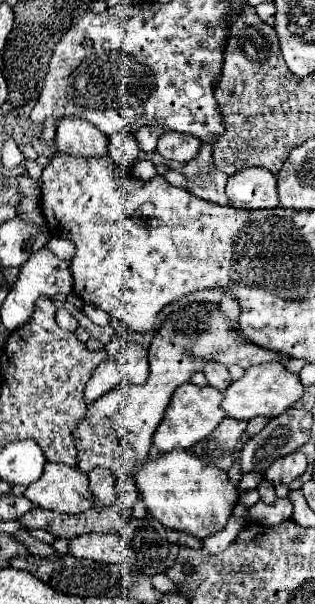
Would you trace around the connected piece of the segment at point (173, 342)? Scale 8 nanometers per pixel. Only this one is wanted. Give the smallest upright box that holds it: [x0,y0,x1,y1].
[19,304,287,540]

